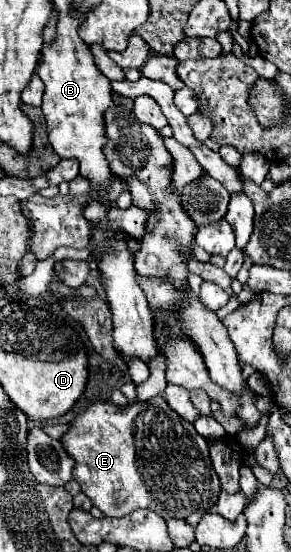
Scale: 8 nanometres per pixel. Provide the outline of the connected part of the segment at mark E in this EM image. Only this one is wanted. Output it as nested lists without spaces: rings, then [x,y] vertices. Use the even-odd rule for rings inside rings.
[[[161,397],[145,403],[131,403],[127,407],[93,403],[69,423],[69,431],[61,437],[61,441],[67,453],[75,459],[73,479],[107,517],[125,517],[137,509],[153,509],[163,519],[185,519],[195,511],[209,511],[217,503],[221,483],[211,465],[207,441],[189,421],[177,417],[177,413],[173,413]]]

